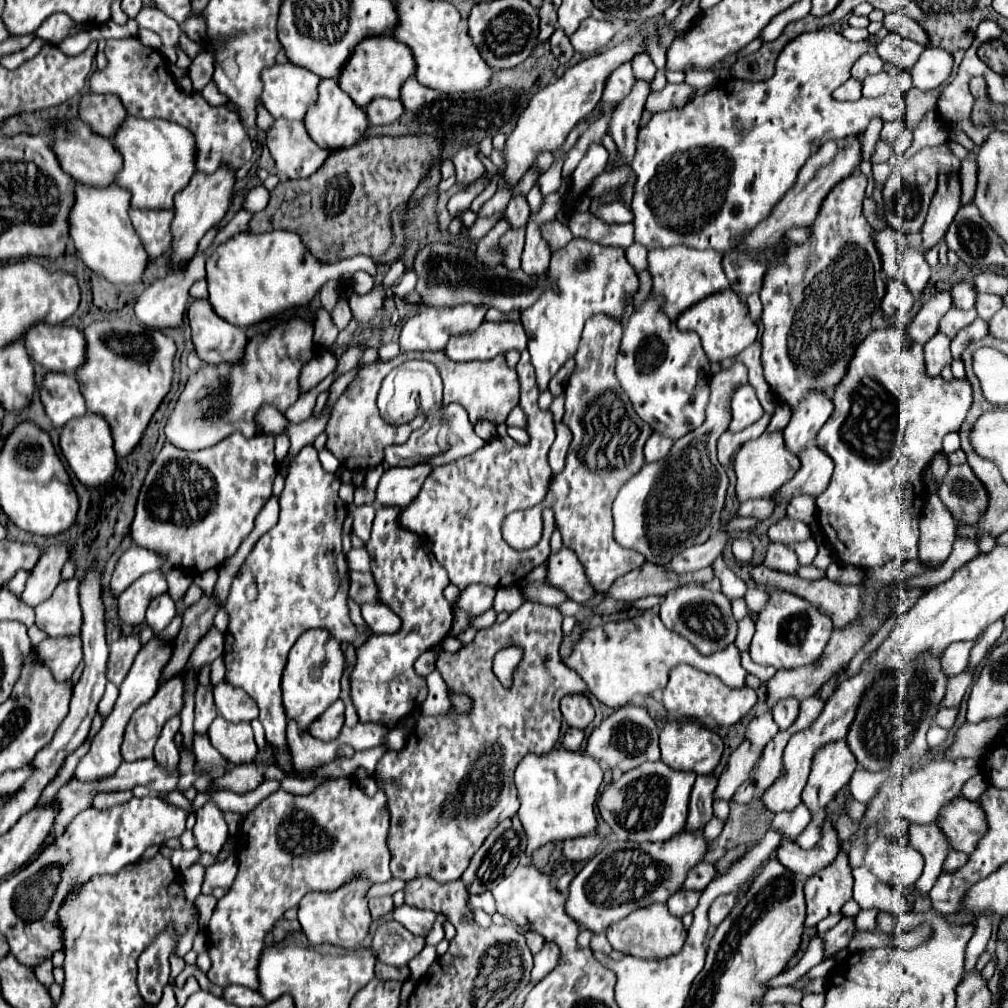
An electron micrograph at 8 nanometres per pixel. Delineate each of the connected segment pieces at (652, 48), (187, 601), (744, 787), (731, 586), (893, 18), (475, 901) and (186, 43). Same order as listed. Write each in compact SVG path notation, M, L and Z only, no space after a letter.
M657 39L649 40L647 43L647 53L650 54L658 70L666 65L667 49L663 48Z
M191 584L191 588L189 588L189 590L183 594L183 598L179 600L179 604L181 604L183 608L187 608L187 606L191 606L193 602L197 602L197 600L199 600L199 596L202 596L203 593L204 592L202 590L197 588L197 585Z
M747 780L745 784L741 784L741 786L737 788L737 792L733 794L733 800L745 804L745 802L749 802L753 796L755 796L755 784L753 784L753 780Z
M721 556L714 560L712 568L715 577L717 577L721 583L722 592L729 599L744 597L747 590L745 583L727 567Z
M899 12L887 14L885 20L883 20L883 24L885 24L885 28L889 28L889 32L897 32L897 34L903 36L903 38L921 42L921 46L927 46L927 44L929 44L927 32L925 32L915 20L911 20L911 18L905 16L905 14L899 14Z
M485 892L485 894L479 894L479 896L469 896L469 902L471 902L471 908L483 908L487 914L495 914L495 898L491 892Z
M185 34L179 38L179 44L181 44L181 50L191 58L191 60L195 60L195 56L199 54L199 50L201 50L201 46L199 44L195 44L193 40L189 40Z

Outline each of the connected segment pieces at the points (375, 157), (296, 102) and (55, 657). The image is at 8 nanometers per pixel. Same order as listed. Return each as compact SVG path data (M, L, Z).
M431 136L367 138L357 142L351 148L331 152L327 162L311 178L279 182L279 186L271 192L269 206L253 216L249 232L263 234L271 230L291 230L301 236L303 244L307 246L307 250L311 250L315 258L327 264L333 264L357 254L375 256L375 258L383 256L383 252L391 244L391 230L389 230L391 212L399 204L407 202L409 194L423 180L427 166L437 154L439 154L439 146L437 146L437 140Z
M291 62L275 64L267 70L263 70L263 74L261 74L261 82L263 82L261 102L271 112L273 118L283 116L287 120L303 120L309 104L313 104L313 100L317 98L319 80L321 78L317 74L311 74L311 70L301 68L301 66L293 66Z
M45 638L37 646L37 654L45 660L55 676L55 680L69 680L73 670L83 660L83 642L75 638Z

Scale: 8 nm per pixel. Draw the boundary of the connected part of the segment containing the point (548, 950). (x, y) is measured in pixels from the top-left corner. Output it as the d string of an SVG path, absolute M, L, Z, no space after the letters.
M545 942L543 950L533 956L535 966L533 966L533 972L531 972L531 984L541 982L547 976L547 972L551 972L557 966L557 960L559 960L559 948L557 948L557 944Z

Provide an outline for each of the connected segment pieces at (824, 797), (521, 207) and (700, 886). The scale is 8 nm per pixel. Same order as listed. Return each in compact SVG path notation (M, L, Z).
M827 742L827 746L823 746L823 750L819 750L819 754L815 754L815 762L811 764L811 774L807 780L807 786L803 790L803 804L811 810L811 826L807 826L807 830L803 830L803 834L799 834L797 844L803 848L811 848L819 842L821 832L823 832L823 822L825 822L825 806L827 802L833 800L833 796L849 784L851 774L857 768L857 760L851 754L847 742Z
M517 196L517 198L511 198L509 204L507 204L507 210L505 210L505 218L511 226L511 230L517 230L517 228L525 228L527 222L529 222L529 206L527 206L527 200Z
M714 864L712 869L691 869L685 880L685 886L687 890L699 890L703 892L707 888L707 882L711 882L718 877Z

